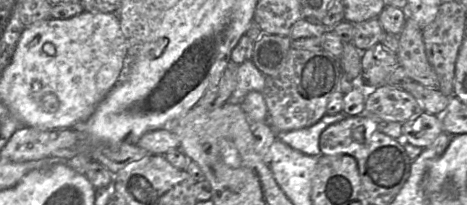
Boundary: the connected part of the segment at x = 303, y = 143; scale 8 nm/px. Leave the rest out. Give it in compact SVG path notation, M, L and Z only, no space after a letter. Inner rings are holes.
M344 112L335 115L326 114L310 127L288 132L276 132L277 139L305 155L319 157L322 155L319 145L321 133L331 124L346 117Z

